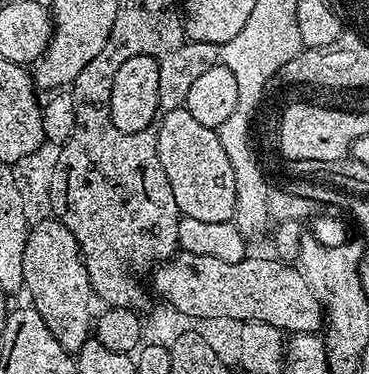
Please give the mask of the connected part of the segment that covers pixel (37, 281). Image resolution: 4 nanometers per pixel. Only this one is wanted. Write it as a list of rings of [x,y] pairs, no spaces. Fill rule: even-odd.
[[[56,218],[40,221],[38,224],[30,224],[27,240],[24,242],[24,292],[30,295],[29,303],[38,311],[40,318],[44,318],[44,326],[52,330],[52,338],[64,346],[64,350],[71,354],[77,354],[84,346],[86,340],[92,336],[92,312],[90,316],[90,300],[92,301],[92,289],[88,270],[82,261],[82,247],[72,238],[72,230],[64,226]]]

